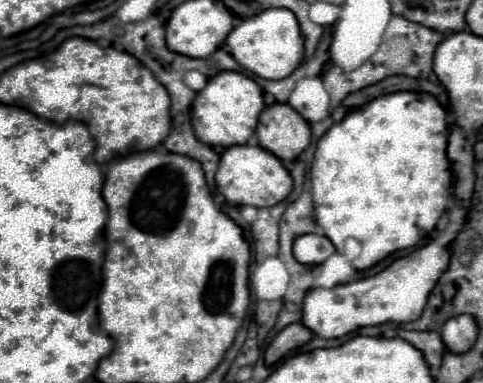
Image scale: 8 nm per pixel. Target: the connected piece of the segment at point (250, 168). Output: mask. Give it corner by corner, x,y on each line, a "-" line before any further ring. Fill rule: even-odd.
231,146
221,154
219,170
215,174
215,190
235,206
255,206
267,208
275,206
289,196
293,188
293,180
289,172
283,168
281,160
271,152
259,146

